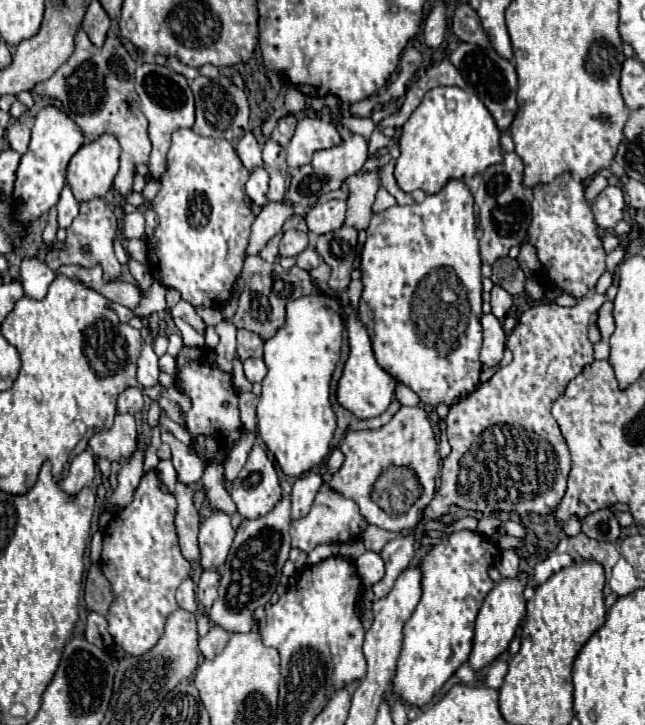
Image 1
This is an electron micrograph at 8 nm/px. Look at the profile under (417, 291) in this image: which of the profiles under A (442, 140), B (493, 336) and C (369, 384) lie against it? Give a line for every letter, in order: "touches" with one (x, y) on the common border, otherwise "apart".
A: touches (446, 183)
B: touches (482, 340)
C: touches (366, 330)

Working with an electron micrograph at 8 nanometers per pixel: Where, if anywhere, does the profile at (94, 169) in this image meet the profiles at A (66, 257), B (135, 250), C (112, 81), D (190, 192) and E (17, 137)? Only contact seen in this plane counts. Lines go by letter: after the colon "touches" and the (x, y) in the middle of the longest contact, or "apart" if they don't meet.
A: touches (92, 199)
B: apart
C: touches (120, 151)
D: apart
E: apart

